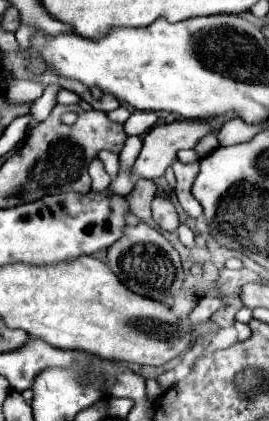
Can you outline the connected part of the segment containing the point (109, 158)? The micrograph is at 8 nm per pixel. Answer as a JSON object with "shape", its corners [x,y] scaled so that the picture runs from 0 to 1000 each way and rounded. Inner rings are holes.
{"shape":[[[379,356],[372,366],[364,366],[364,375],[379,380],[379,390],[387,390],[387,399],[394,399],[394,409],[424,423],[431,413],[439,413],[439,366],[424,366],[424,361],[401,361],[401,356]]]}

